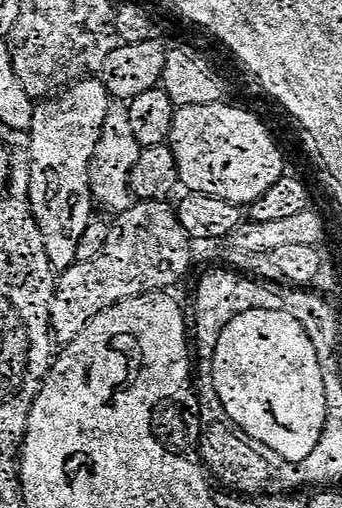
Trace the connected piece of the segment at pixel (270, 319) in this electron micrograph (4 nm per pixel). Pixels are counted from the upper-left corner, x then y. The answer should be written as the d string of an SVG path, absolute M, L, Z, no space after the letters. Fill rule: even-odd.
M290 309L242 312L221 332L213 381L229 420L245 428L251 442L273 448L287 462L306 463L325 428L325 380L317 350Z

